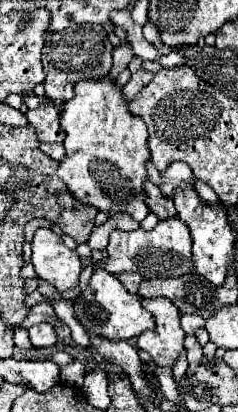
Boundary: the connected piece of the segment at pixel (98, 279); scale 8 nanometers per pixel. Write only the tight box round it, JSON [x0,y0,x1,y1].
[73,268,155,340]

